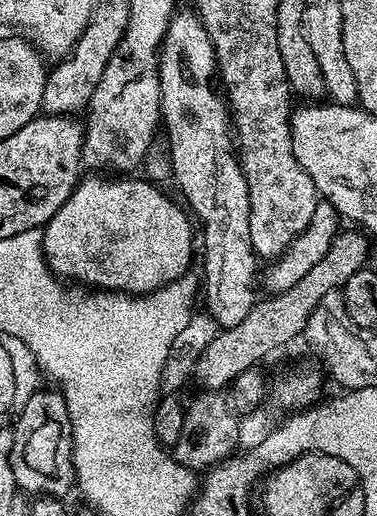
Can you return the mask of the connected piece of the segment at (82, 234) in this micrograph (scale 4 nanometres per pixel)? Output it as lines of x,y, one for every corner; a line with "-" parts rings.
91,174
91,177
80,179
75,185
73,194
65,202
65,206
61,206
61,210
57,214
53,214
53,218
48,224
42,227
43,232
43,257
48,267
60,281
74,282
79,286
90,286
95,290
106,290
109,292
121,292
124,294
146,294
155,292
162,284
173,282
177,278
185,275
192,267
191,265
191,222
192,217
184,210
180,204
174,204
165,193
159,188
154,188
147,180
131,180
135,178
111,178
115,180
106,180
106,175

